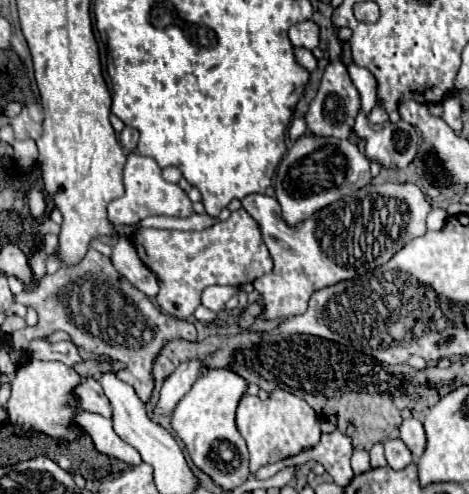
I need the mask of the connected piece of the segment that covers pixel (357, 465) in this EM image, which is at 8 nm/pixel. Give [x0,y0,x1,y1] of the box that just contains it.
[351,450,371,474]

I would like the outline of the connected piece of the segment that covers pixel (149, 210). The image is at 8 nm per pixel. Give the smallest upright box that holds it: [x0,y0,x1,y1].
[107,154,193,224]

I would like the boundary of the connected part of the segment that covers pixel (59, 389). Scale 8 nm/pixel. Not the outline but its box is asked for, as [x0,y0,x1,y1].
[7,360,83,440]

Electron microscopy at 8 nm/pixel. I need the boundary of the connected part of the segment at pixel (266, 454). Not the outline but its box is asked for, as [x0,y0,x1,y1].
[237,392,319,474]

